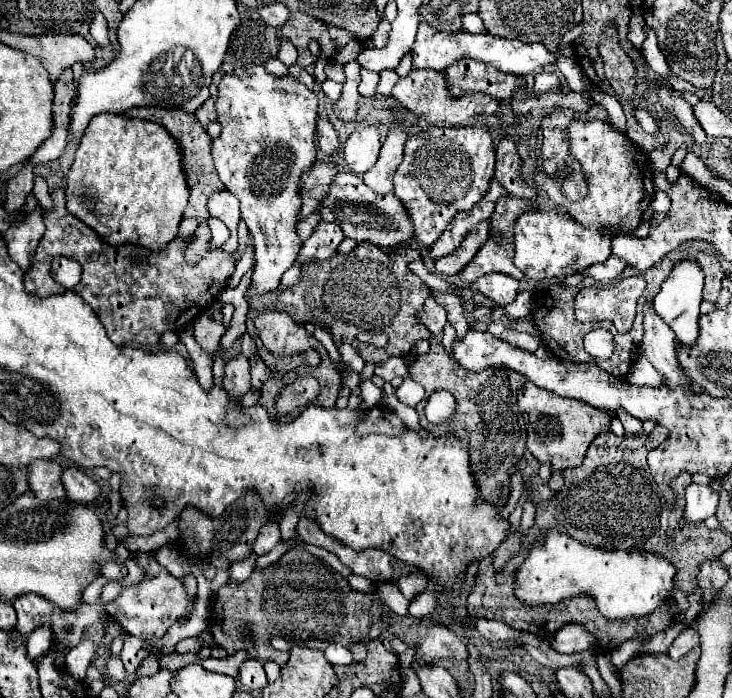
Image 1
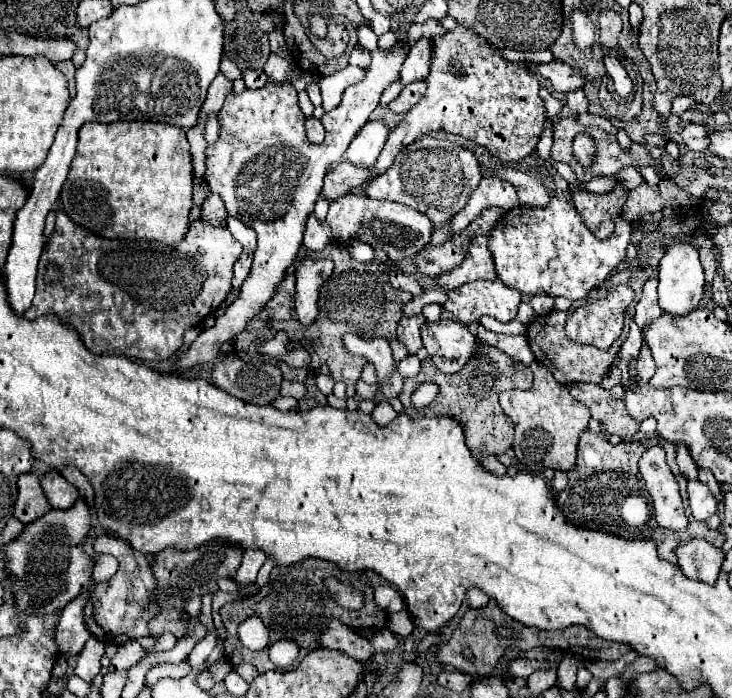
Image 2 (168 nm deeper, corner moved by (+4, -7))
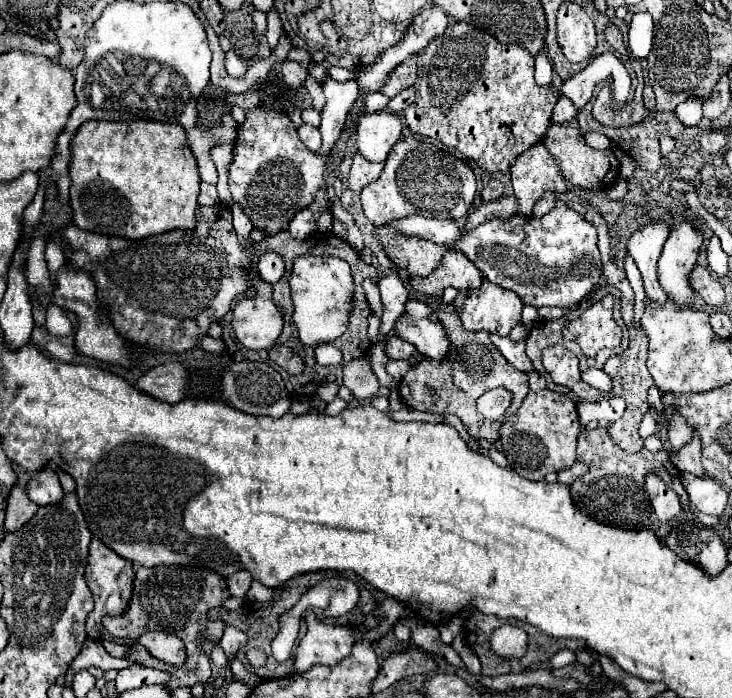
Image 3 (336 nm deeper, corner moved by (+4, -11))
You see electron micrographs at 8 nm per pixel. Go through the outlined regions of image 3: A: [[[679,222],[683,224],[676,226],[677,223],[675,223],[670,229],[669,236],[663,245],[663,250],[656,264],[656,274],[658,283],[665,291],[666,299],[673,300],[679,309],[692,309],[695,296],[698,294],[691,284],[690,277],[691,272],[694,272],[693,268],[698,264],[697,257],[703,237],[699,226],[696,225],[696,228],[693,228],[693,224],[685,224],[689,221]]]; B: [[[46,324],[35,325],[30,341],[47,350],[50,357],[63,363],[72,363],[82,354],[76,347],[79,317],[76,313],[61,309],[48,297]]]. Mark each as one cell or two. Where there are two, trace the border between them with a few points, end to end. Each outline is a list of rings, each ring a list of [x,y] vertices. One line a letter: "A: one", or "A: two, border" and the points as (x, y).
A: one
B: two, border (65, 310), (63, 313), (71, 325), (71, 329), (66, 335), (53, 334), (46, 324)

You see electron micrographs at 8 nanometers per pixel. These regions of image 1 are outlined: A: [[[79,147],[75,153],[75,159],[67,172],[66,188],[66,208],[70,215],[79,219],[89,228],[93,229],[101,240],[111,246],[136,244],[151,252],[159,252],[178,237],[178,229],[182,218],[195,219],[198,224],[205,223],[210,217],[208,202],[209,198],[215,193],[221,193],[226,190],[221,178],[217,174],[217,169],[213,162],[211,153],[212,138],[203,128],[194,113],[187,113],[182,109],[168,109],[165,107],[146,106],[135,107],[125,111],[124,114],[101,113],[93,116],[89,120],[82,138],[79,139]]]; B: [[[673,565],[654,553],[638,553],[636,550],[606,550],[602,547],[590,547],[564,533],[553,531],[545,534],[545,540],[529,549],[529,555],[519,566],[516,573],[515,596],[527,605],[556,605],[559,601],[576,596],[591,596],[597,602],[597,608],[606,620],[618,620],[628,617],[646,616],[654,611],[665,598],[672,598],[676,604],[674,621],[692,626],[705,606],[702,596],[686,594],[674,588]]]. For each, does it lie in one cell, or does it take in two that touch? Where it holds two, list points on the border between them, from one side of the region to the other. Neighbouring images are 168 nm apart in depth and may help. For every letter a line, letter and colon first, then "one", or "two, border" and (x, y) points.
A: two, border (123, 115), (157, 122), (178, 146), (182, 173), (188, 189), (187, 204), (182, 217)
B: one

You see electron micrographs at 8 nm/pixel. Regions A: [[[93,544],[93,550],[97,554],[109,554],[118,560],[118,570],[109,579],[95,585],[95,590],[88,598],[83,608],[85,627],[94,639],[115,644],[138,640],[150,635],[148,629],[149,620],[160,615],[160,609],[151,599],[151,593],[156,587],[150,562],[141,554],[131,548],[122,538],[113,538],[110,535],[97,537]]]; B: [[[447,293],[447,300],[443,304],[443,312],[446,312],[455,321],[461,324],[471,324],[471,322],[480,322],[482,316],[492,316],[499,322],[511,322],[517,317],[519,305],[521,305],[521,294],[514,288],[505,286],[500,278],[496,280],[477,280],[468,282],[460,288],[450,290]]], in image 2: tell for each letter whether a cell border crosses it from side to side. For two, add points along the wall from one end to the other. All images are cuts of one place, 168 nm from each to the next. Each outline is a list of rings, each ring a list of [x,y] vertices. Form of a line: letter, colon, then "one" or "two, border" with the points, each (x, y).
A: one
B: one

